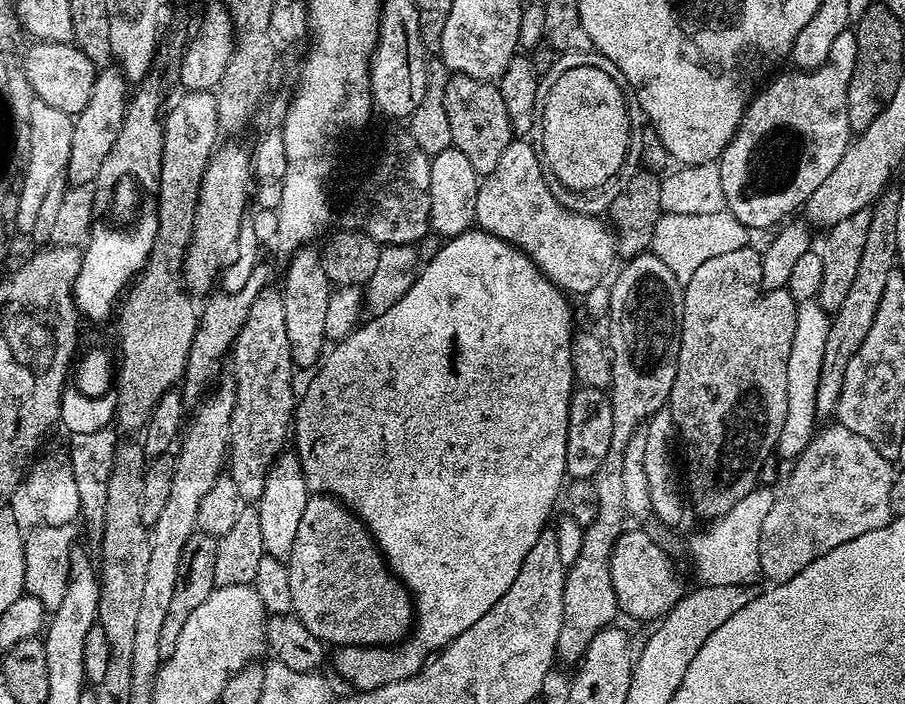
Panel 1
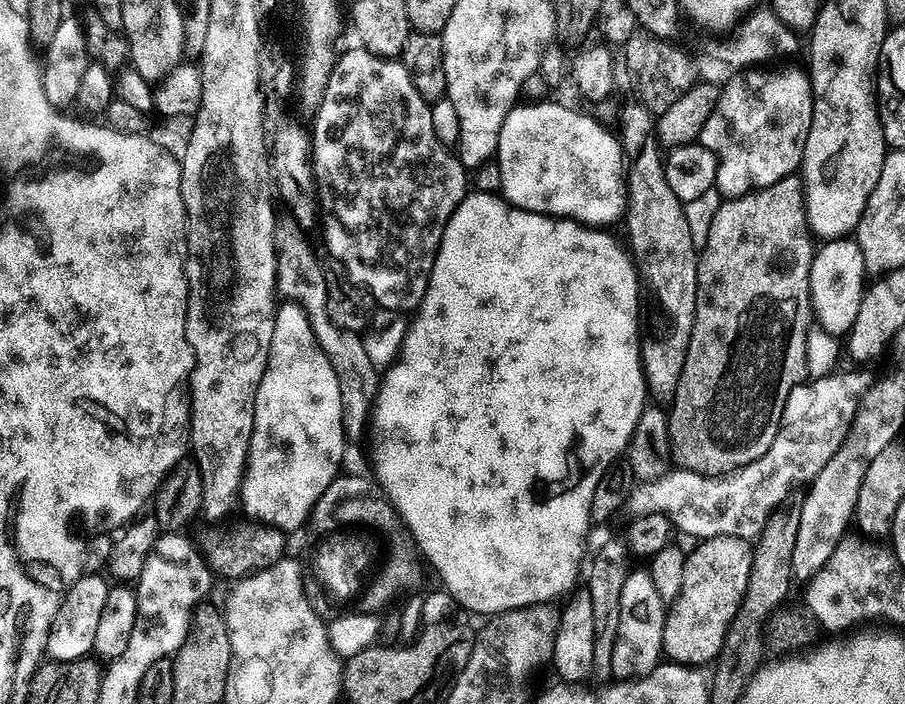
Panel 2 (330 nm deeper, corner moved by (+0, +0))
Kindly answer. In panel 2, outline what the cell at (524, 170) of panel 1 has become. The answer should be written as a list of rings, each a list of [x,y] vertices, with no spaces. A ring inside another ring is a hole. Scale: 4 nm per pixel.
[[[545,98],[535,102],[517,103],[504,116],[504,121],[500,127],[498,134],[498,142],[496,143],[496,154],[494,163],[498,166],[498,170],[502,170],[502,186],[500,192],[503,199],[509,204],[513,204],[515,208],[521,208],[527,212],[537,212],[543,216],[553,218],[563,218],[565,220],[579,220],[582,224],[589,226],[612,226],[616,219],[623,217],[626,212],[626,197],[624,194],[624,175],[622,171],[625,169],[626,162],[623,153],[620,151],[620,142],[615,131],[607,132],[598,121],[592,116],[587,116],[584,112],[579,112],[576,108],[567,108],[564,104],[555,104],[552,98]]]

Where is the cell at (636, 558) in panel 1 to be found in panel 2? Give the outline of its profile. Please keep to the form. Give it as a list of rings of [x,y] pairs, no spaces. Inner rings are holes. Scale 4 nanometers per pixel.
[[[715,536],[699,541],[685,555],[682,590],[678,590],[678,598],[667,609],[662,630],[663,655],[669,661],[689,666],[708,666],[715,661],[726,630],[746,594],[752,550],[753,545],[742,538]]]

